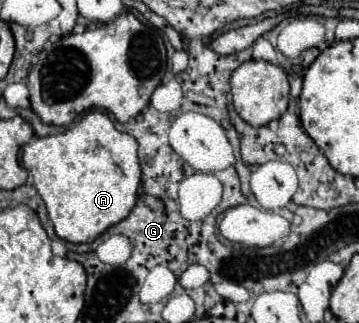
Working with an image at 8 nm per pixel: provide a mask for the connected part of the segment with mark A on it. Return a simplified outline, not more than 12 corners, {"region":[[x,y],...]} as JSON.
{"region":[[90,110],[32,138],[56,235],[90,243],[140,188],[138,142]]}

